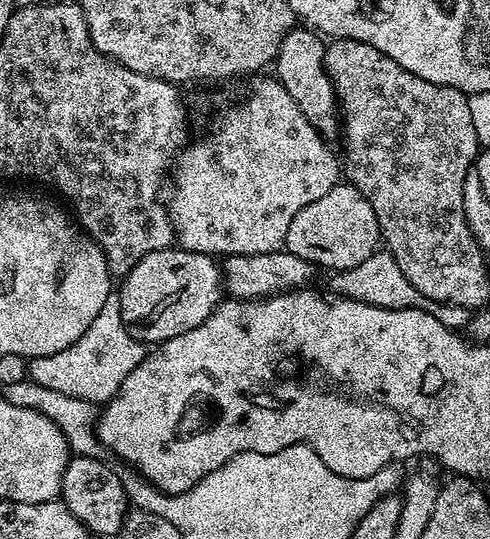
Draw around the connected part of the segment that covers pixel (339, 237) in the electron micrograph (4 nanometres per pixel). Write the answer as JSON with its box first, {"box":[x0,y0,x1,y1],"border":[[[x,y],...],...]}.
{"box":[285,181,380,272],"border":[[[340,181],[333,189],[329,189],[329,193],[324,193],[319,200],[305,205],[305,209],[301,209],[297,217],[293,217],[293,225],[289,225],[285,247],[297,257],[314,263],[316,268],[331,267],[332,272],[338,272],[360,265],[361,261],[365,261],[376,252],[380,243],[377,213],[373,213],[373,205],[369,205],[369,201],[365,201],[365,197],[361,197],[361,193],[357,193],[357,189],[351,183]]]}

